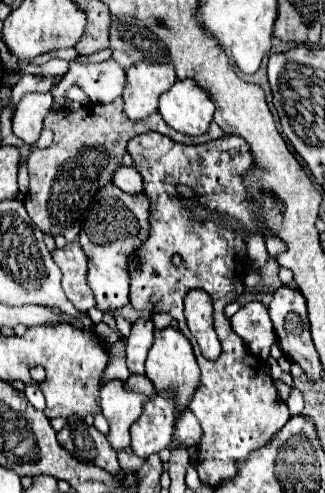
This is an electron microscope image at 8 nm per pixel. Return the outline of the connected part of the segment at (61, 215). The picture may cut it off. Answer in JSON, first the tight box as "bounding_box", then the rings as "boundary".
{"bounding_box":[25,98,181,242],"boundary":[[[121,98],[113,100],[111,104],[91,104],[79,110],[69,108],[51,110],[43,124],[45,128],[53,130],[53,142],[47,148],[33,150],[29,156],[27,168],[31,184],[25,196],[25,204],[39,206],[29,208],[27,212],[33,224],[41,228],[43,234],[49,236],[63,234],[67,242],[79,236],[83,224],[83,212],[87,210],[97,190],[103,188],[107,182],[111,182],[111,174],[117,166],[121,166],[121,158],[127,152],[127,142],[131,138],[151,130],[169,134],[169,138],[173,140],[177,140],[177,136],[181,138],[181,134],[175,134],[175,130],[165,124],[159,112],[139,122],[127,120],[127,116],[123,114]]]}

